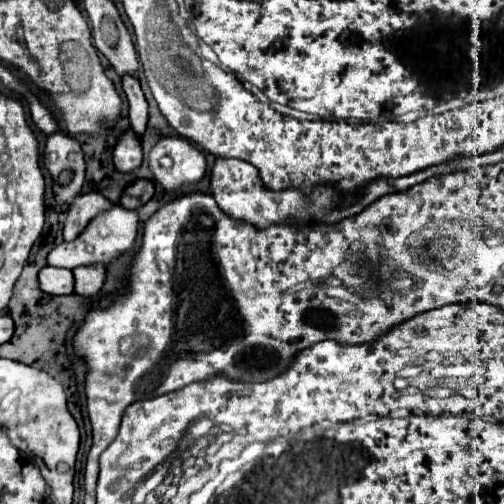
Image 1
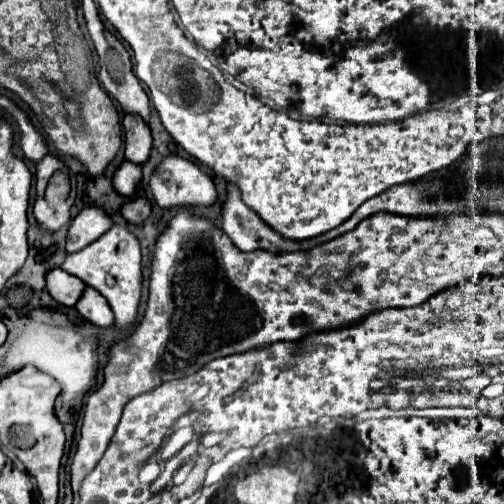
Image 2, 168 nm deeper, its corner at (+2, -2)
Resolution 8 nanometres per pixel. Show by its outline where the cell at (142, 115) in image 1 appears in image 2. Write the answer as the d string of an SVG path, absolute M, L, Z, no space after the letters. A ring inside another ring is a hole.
M124 115L124 131L126 131L126 159L142 165L148 157L150 157L150 147L152 147L152 135L150 135L150 127L146 125L146 121L142 121L142 117L136 115Z

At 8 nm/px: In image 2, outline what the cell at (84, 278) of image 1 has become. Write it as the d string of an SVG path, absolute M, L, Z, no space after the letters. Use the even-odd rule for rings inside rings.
M86 287L82 291L82 297L78 299L76 309L80 311L80 315L84 315L94 325L108 327L108 325L114 323L114 313L112 313L106 297L100 295L100 293L96 293L92 287Z

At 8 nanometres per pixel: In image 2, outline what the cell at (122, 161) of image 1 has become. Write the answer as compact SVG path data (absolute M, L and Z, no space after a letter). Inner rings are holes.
M122 161L120 167L114 173L114 189L120 195L132 197L136 191L136 185L142 179L142 167L140 165L132 165L130 161Z

